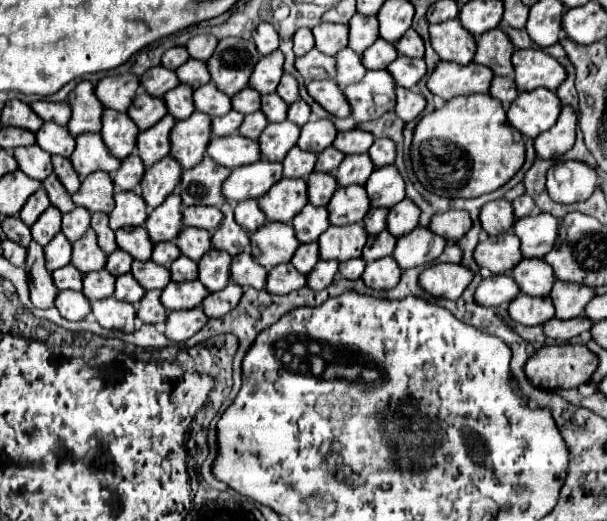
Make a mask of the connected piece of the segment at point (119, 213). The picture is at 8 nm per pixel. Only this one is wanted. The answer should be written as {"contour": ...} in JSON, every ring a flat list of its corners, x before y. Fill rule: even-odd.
{"contour":[[116,192,116,208,110,212,110,226,114,230,124,226,142,226,148,218,148,208,136,192]]}

